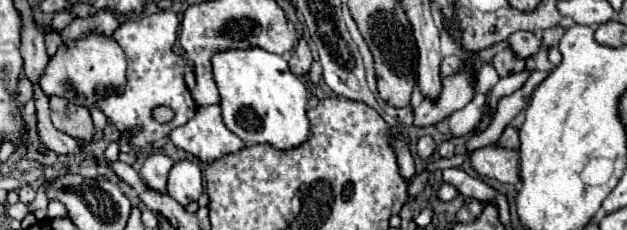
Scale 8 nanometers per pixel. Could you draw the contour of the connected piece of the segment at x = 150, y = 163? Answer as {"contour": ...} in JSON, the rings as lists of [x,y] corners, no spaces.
{"contour":[[[150,155],[138,169],[138,175],[150,189],[164,191],[164,181],[168,179],[168,171],[172,165],[174,161],[166,155]]]}

